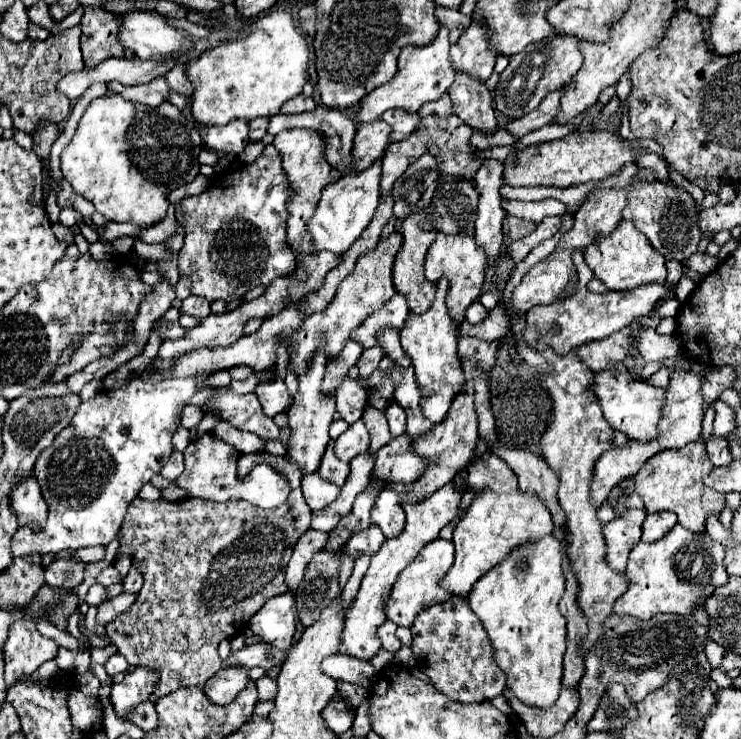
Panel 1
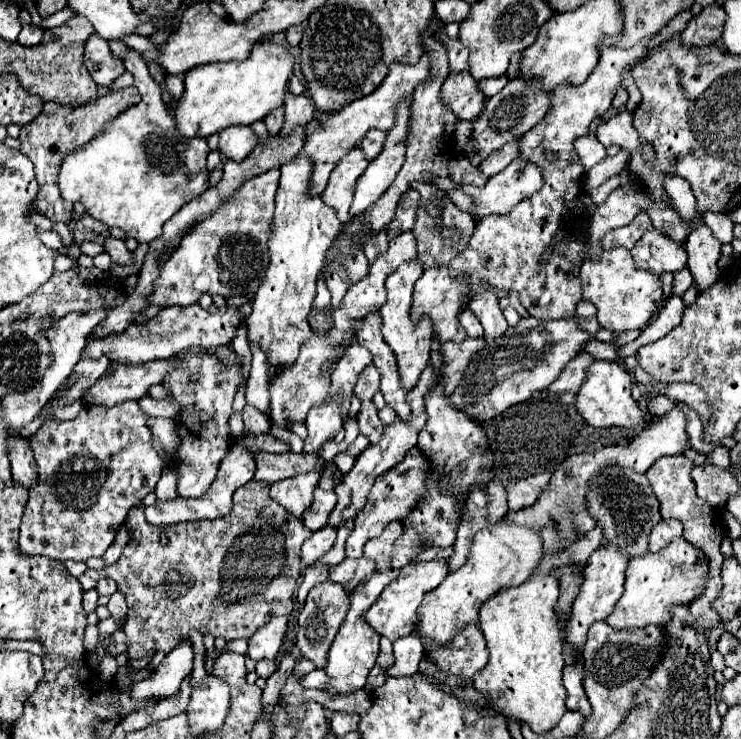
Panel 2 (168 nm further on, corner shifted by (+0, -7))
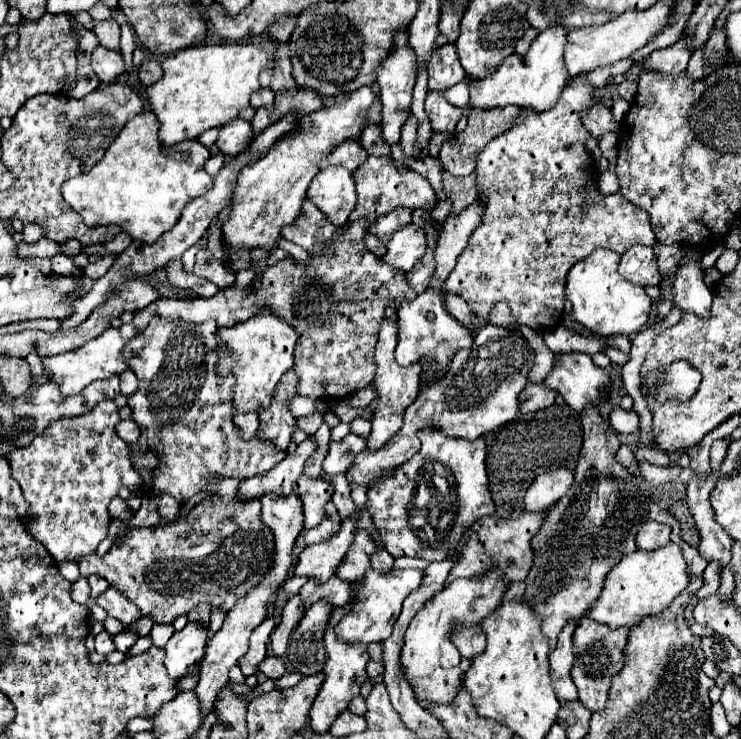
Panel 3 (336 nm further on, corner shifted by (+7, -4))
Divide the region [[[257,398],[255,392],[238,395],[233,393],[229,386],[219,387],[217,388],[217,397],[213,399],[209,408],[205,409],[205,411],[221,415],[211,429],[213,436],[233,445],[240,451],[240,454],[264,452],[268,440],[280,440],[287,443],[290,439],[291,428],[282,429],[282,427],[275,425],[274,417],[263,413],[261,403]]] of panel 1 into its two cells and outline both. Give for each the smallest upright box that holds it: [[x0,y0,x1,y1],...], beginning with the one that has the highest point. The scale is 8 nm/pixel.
[[205,386,291,442],[211,419,266,454]]

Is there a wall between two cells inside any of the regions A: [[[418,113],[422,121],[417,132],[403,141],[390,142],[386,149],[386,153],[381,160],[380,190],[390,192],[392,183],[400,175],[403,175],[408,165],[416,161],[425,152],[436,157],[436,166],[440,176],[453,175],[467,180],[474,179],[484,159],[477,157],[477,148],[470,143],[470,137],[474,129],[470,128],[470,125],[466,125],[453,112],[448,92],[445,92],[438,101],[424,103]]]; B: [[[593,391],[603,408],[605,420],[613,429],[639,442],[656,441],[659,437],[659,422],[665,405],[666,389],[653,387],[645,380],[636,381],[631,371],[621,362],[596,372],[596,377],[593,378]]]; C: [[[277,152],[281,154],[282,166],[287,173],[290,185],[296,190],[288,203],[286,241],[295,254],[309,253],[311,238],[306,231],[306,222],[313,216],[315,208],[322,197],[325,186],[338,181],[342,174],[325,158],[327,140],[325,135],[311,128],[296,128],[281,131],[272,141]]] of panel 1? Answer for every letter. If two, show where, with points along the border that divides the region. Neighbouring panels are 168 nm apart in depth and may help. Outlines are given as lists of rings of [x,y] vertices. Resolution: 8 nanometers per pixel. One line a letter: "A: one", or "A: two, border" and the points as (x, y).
A: one
B: one
C: one

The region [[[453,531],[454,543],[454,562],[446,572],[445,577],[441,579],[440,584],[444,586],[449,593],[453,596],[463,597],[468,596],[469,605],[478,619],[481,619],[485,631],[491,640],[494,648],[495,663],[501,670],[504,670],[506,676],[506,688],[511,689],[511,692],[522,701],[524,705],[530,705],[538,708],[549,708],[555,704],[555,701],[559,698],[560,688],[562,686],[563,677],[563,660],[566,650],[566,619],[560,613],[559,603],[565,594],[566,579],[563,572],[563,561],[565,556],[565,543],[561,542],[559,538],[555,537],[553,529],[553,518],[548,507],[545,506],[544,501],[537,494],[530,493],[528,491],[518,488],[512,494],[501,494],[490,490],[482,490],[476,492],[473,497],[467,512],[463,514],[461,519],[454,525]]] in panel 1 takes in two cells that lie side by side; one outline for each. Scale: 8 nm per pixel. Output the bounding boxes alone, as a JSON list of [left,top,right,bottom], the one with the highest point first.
[[440,488,555,597],[468,532,567,708]]

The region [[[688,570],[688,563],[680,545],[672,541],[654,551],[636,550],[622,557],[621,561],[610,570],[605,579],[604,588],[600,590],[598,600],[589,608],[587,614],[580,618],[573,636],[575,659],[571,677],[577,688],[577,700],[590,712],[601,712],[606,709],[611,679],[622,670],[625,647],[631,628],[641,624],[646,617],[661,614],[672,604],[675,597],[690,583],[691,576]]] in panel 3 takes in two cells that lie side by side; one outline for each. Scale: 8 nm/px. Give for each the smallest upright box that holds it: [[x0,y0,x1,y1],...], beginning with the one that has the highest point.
[[586,541,690,629],[571,615,631,712]]

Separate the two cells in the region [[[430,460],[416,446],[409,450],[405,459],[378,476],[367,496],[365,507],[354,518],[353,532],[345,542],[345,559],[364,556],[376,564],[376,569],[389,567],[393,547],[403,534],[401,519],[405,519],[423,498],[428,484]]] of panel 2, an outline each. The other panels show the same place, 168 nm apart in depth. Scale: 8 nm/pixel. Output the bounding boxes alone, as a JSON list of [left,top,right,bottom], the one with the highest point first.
[[345,446,430,559],[363,521,403,571]]

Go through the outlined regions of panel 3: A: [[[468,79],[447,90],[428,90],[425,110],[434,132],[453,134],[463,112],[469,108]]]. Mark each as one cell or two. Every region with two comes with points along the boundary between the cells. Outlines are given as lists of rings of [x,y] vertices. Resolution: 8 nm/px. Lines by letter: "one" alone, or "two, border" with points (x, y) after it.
A: two, border (443, 90), (443, 95), (449, 101), (464, 110)

